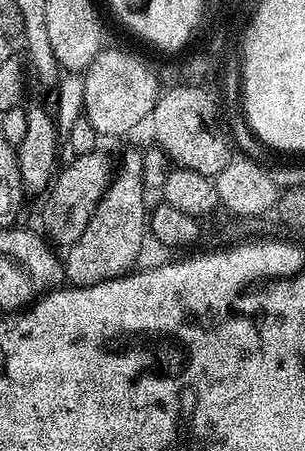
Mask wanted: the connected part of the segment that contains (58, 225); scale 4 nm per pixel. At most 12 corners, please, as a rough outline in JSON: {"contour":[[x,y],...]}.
{"contour":[[101,152],[60,167],[41,210],[48,241],[73,246],[111,177]]}

